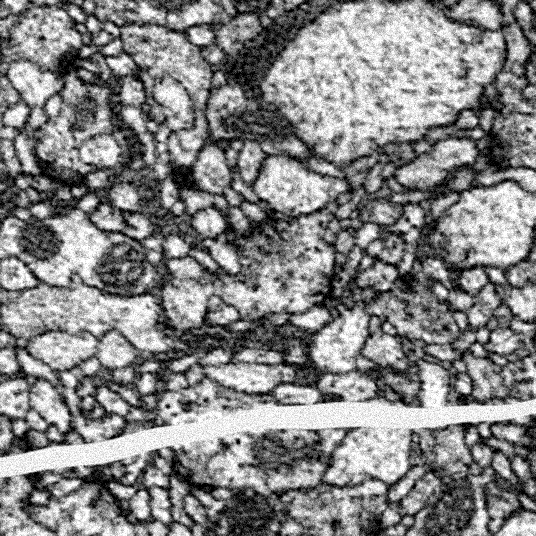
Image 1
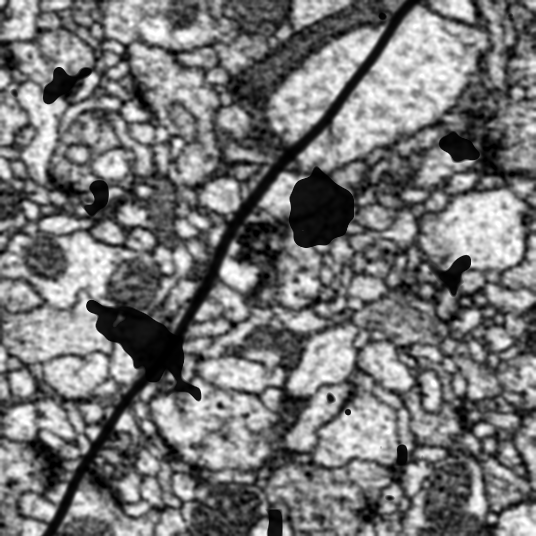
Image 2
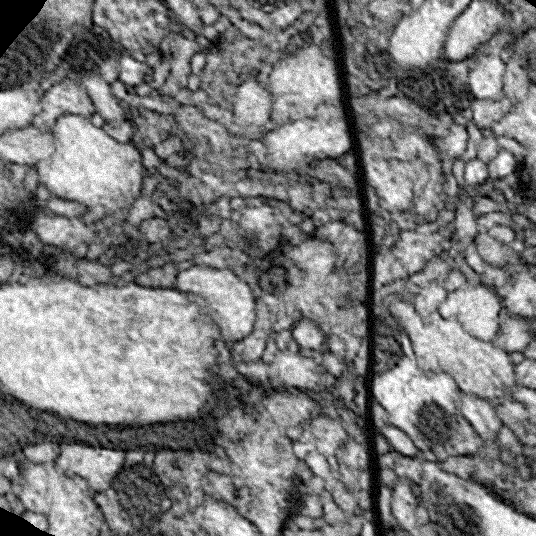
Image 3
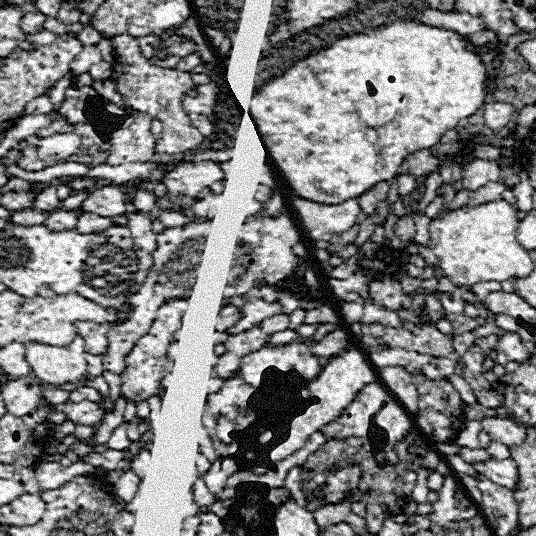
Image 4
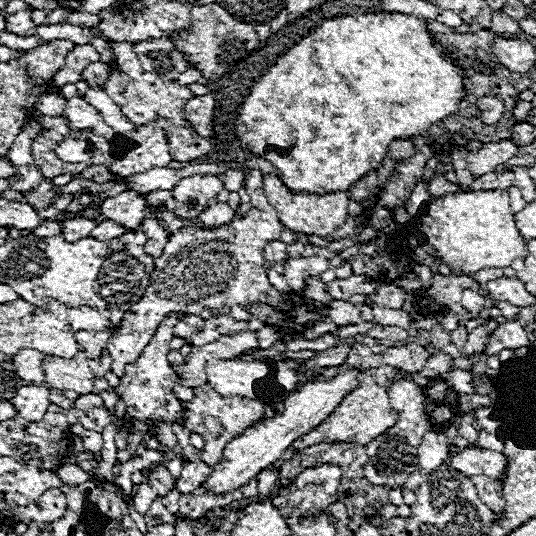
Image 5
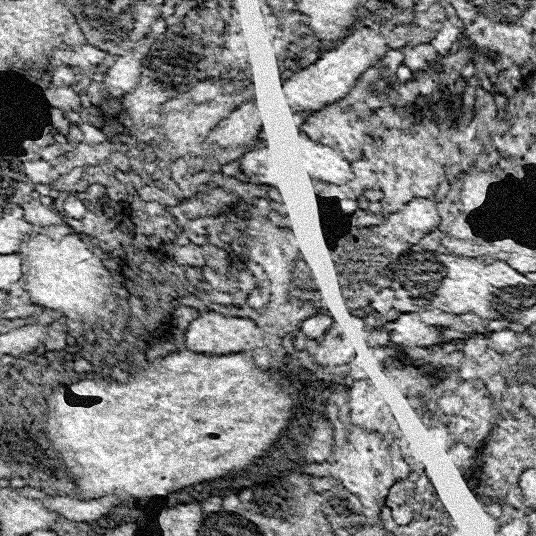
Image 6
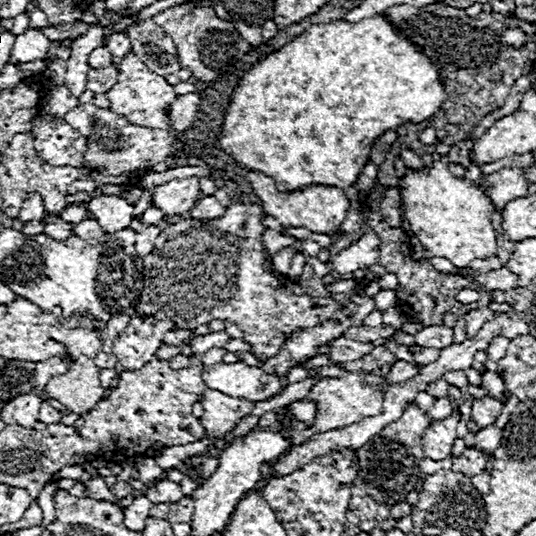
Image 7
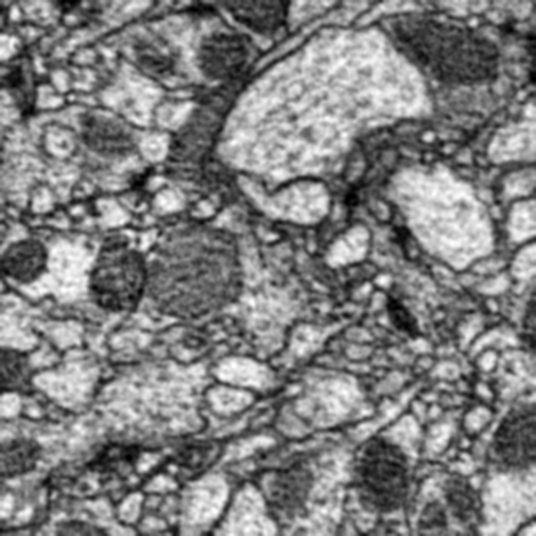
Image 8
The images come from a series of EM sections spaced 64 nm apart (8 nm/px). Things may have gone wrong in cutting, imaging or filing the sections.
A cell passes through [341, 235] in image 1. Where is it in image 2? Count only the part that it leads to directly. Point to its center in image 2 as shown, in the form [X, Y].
[341, 251]

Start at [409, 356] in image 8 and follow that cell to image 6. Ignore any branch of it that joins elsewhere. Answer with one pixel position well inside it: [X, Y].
[94, 174]

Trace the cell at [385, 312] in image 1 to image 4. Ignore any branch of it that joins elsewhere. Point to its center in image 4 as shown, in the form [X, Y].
[428, 340]

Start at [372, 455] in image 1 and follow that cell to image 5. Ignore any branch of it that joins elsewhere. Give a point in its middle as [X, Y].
[364, 414]

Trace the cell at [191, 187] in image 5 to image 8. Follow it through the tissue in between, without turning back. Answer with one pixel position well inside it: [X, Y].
[168, 202]

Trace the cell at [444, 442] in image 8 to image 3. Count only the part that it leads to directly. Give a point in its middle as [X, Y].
[283, 16]

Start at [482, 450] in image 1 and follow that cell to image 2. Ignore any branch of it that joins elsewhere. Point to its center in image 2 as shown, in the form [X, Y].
[468, 441]

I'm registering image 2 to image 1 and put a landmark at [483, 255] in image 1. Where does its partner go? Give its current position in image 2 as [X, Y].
[477, 262]

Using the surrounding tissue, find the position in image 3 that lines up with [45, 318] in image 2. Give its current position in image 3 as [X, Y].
[462, 375]

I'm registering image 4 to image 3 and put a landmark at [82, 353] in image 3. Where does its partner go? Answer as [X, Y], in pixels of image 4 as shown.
[385, 94]

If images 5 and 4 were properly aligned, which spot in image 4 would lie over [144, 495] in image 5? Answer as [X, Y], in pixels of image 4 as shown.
[126, 485]

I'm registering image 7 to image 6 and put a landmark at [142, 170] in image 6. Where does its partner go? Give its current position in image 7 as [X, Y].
[394, 352]

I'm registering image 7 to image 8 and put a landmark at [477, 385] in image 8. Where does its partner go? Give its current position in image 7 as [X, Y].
[486, 374]

